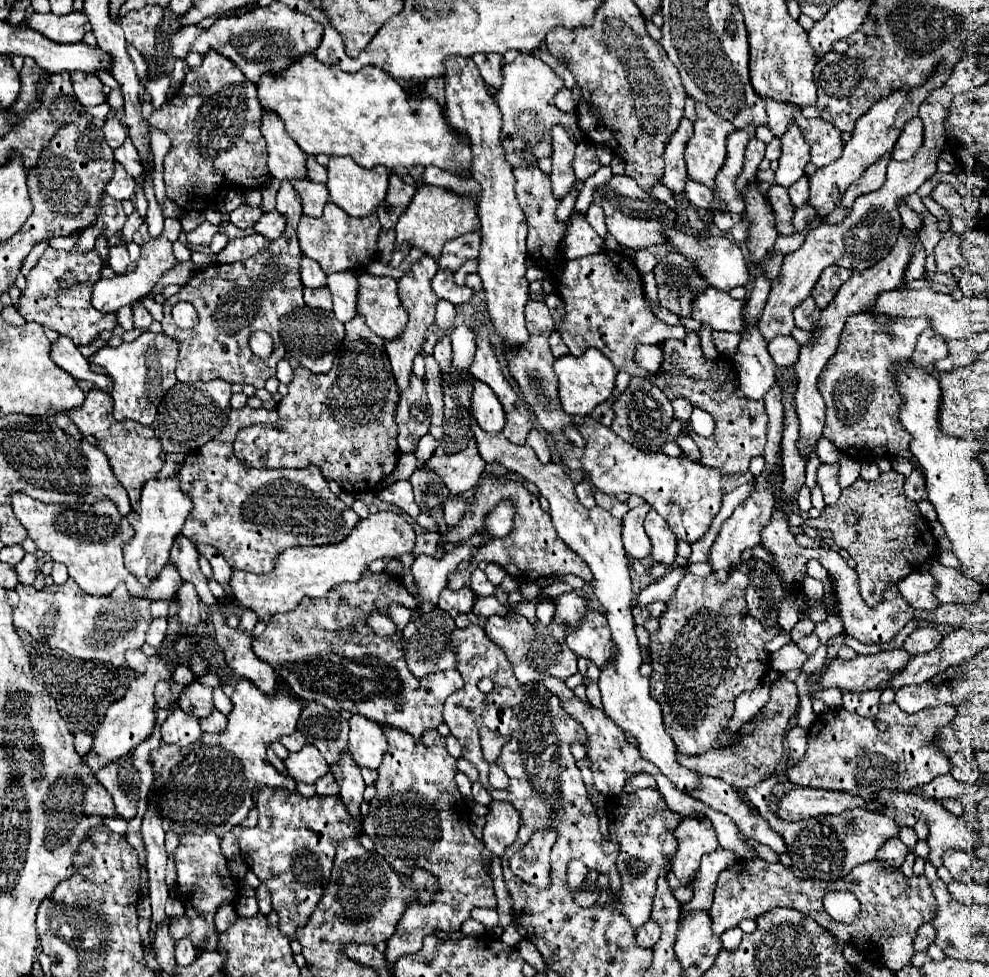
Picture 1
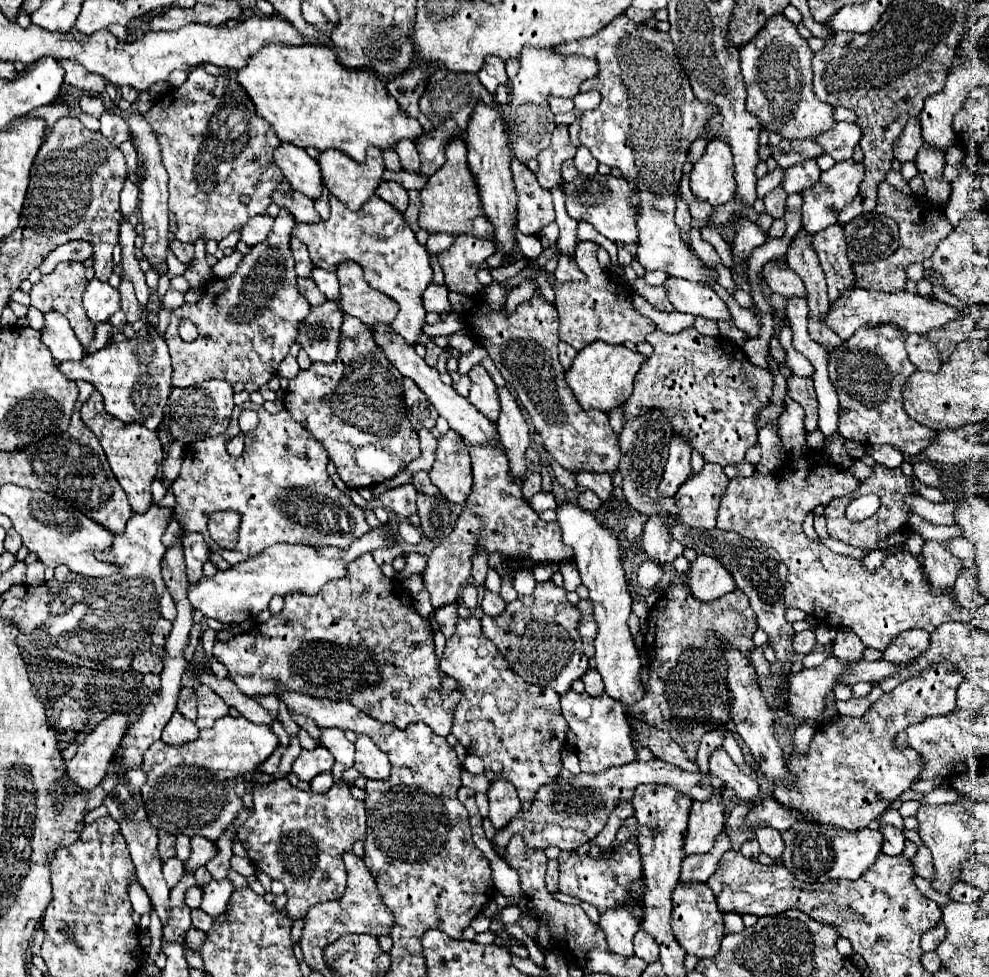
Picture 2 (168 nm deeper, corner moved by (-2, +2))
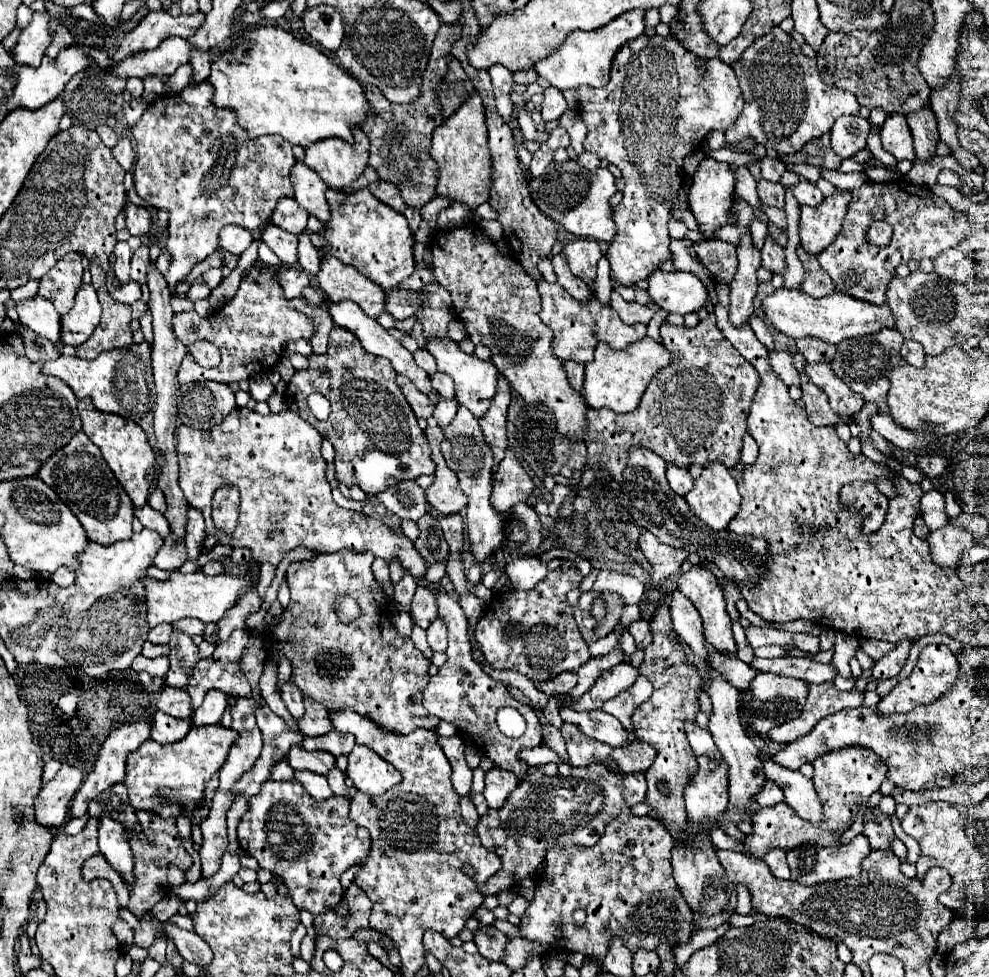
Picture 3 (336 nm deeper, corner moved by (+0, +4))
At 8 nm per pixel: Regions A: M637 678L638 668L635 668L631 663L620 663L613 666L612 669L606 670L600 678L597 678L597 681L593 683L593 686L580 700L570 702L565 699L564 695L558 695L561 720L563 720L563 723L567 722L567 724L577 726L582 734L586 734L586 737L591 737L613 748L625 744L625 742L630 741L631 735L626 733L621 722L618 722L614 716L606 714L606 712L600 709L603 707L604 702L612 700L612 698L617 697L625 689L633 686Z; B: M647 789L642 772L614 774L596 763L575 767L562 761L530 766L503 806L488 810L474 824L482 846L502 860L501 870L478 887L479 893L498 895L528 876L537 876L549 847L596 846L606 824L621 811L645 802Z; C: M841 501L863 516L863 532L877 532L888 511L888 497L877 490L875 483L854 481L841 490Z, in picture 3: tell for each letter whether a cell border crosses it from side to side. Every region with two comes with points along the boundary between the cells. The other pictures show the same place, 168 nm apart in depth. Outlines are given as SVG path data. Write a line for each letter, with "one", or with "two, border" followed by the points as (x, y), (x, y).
A: two, border (560, 707), (566, 705), (581, 711), (599, 709)
B: one
C: one

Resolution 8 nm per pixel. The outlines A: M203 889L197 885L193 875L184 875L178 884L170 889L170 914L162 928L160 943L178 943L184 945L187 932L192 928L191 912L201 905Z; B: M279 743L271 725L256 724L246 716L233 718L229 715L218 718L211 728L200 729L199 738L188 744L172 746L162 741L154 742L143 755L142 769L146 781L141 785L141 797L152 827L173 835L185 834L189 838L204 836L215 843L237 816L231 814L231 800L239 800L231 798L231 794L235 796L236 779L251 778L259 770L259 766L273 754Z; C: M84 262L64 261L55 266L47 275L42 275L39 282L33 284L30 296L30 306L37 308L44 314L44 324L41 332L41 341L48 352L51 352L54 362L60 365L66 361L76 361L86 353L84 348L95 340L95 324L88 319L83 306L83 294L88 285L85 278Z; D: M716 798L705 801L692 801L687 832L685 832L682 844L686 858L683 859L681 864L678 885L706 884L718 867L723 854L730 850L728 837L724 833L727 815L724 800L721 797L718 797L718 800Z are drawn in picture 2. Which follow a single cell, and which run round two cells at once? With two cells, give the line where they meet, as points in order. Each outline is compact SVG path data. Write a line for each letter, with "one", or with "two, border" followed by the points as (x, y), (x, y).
A: two, border (196, 885), (191, 885), (184, 893), (184, 901), (192, 908)
B: one
C: two, border (44, 314), (51, 310), (58, 311), (68, 321), (76, 339), (83, 348)
D: two, border (723, 831), (718, 834), (712, 848), (708, 851), (685, 856)

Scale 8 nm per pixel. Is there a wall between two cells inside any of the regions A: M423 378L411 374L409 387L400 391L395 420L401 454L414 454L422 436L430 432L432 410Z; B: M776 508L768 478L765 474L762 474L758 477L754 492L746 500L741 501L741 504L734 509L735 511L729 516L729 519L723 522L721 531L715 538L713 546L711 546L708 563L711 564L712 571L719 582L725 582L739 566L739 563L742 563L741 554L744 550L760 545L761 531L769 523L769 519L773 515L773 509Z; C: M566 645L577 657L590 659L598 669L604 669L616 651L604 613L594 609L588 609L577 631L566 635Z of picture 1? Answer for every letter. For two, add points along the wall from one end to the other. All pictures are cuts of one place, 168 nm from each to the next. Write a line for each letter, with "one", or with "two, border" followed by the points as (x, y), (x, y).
A: one
B: one
C: one

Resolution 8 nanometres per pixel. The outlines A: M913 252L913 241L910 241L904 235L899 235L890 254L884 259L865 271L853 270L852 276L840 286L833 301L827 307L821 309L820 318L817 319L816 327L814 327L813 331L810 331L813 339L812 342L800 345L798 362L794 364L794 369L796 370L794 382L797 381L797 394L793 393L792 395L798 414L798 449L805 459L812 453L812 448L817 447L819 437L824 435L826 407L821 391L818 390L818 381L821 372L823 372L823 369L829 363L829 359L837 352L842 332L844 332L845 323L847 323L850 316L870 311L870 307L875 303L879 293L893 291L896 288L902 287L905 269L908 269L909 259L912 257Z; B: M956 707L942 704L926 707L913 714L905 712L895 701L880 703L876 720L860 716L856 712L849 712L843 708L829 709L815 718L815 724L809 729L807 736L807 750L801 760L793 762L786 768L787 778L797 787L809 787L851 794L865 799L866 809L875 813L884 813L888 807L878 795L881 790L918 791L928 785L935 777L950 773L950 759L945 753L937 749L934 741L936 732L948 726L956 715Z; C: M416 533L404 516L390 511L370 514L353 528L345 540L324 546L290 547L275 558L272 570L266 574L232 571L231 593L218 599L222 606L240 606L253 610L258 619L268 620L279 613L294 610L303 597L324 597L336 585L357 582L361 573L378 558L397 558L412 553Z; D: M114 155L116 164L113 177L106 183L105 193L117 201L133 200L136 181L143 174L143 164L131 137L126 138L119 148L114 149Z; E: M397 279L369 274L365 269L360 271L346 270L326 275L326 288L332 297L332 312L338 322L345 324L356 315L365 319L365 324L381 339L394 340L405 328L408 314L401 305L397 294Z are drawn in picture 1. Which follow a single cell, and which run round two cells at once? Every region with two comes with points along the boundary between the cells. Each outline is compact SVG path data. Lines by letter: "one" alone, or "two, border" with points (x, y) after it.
A: one
B: one
C: one
D: two, border (116, 163), (126, 172), (135, 181)
E: two, border (356, 272), (356, 310), (358, 314)

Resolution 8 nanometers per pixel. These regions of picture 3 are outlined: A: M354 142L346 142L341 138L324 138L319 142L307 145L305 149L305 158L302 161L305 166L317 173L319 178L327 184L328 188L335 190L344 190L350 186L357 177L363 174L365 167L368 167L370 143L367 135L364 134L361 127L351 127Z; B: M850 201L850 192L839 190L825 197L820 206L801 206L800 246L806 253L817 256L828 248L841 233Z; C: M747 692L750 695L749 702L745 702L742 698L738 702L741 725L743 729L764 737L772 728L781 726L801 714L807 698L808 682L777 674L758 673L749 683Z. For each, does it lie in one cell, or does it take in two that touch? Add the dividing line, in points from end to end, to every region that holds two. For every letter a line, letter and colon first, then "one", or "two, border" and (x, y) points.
A: one
B: one
C: one

